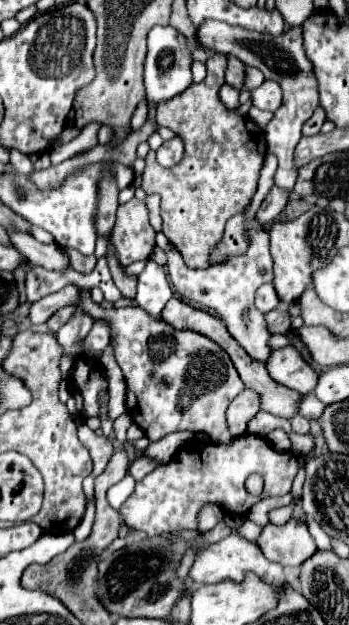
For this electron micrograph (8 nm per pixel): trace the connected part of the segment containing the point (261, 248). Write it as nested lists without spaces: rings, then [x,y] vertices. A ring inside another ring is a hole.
[[[268,152],[266,154],[264,168],[262,168],[262,174],[260,174],[260,180],[258,180],[256,196],[254,196],[252,204],[246,210],[246,214],[248,214],[248,228],[250,228],[248,230],[250,248],[248,248],[248,252],[244,256],[234,256],[226,264],[214,266],[214,268],[208,268],[208,270],[190,270],[184,264],[184,260],[180,258],[180,252],[174,246],[170,250],[166,250],[166,256],[168,256],[166,270],[168,270],[170,282],[174,284],[174,288],[178,290],[178,294],[184,296],[190,302],[198,302],[200,306],[206,306],[218,318],[222,318],[226,322],[226,326],[228,326],[228,332],[238,340],[238,344],[250,356],[254,356],[254,360],[262,360],[262,362],[266,362],[268,356],[270,356],[270,352],[272,352],[268,348],[270,332],[266,328],[264,314],[262,312],[256,312],[256,308],[254,308],[254,292],[258,290],[258,286],[262,286],[266,282],[272,282],[274,274],[272,274],[272,256],[270,256],[270,250],[268,250],[270,236],[268,236],[268,232],[262,226],[256,224],[254,212],[262,204],[262,200],[266,198],[266,194],[272,190],[276,168],[278,168],[278,160],[276,160],[274,154]]]

